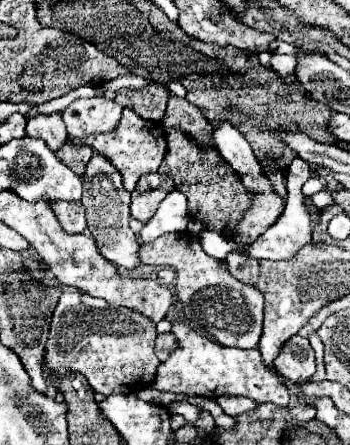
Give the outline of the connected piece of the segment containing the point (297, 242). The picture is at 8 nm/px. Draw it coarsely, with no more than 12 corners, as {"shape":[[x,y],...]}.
{"shape":[[311,166],[287,170],[287,206],[253,244],[249,258],[285,260],[311,242],[311,214],[301,186]]}

